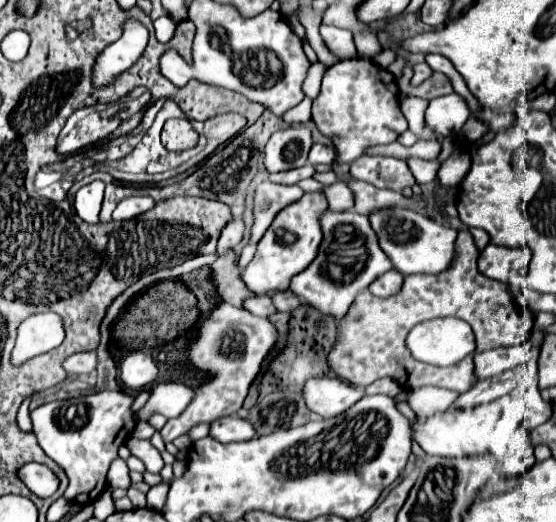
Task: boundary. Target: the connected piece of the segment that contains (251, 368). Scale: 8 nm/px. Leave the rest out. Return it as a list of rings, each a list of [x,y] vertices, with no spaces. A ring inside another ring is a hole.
[[[220,303],[212,315],[202,321],[200,333],[196,339],[190,341],[186,357],[192,367],[200,371],[208,371],[212,375],[210,381],[204,381],[200,387],[196,387],[196,399],[188,405],[184,415],[176,419],[168,419],[168,423],[160,429],[160,435],[166,443],[174,441],[176,437],[188,433],[198,423],[212,423],[216,419],[234,415],[246,395],[254,379],[258,377],[264,359],[270,355],[270,351],[278,343],[278,329],[270,319],[260,319],[246,309],[238,309],[230,303]]]

